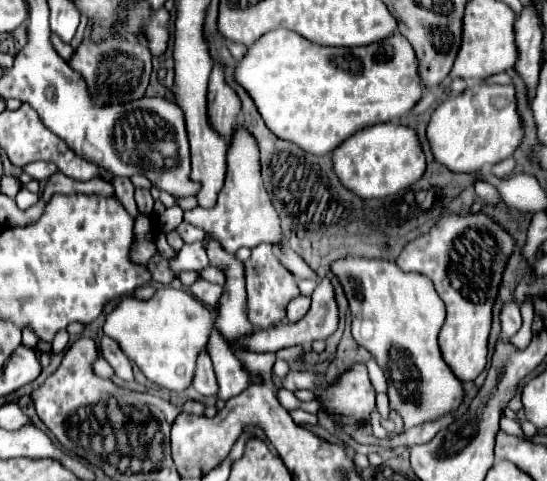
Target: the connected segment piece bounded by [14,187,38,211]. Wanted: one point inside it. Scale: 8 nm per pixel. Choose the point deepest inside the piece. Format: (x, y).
(24, 199)

